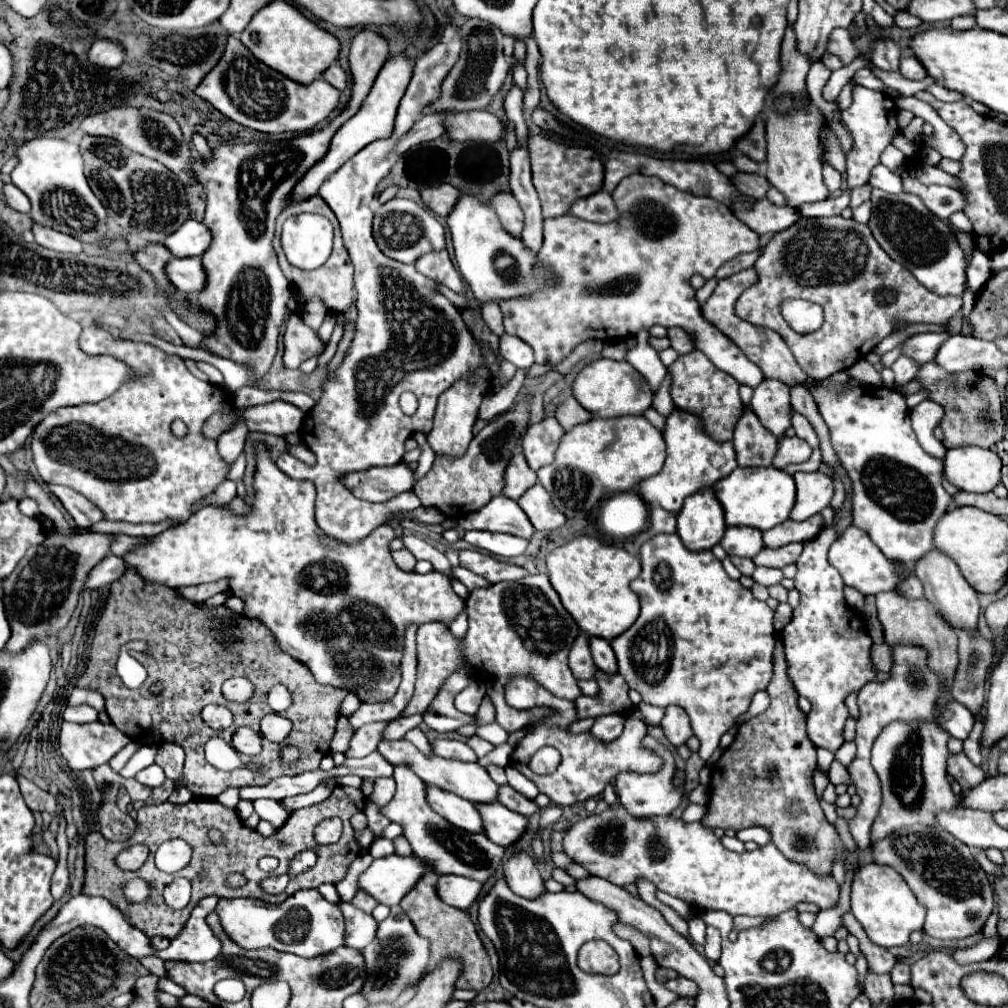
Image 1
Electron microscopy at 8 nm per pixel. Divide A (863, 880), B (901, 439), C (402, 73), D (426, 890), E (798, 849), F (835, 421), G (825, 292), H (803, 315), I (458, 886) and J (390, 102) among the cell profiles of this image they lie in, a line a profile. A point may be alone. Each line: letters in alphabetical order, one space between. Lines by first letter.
A
B F
C J
D
E
G
H
I

